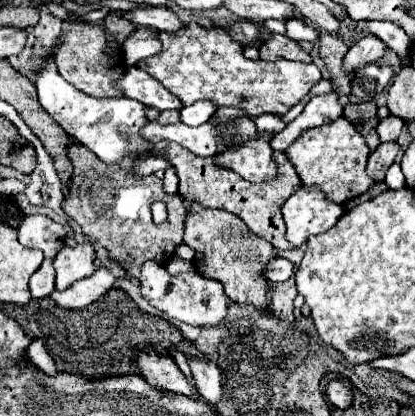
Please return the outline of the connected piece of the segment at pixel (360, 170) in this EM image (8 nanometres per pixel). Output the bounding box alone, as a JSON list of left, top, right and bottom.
[285,117,373,203]

